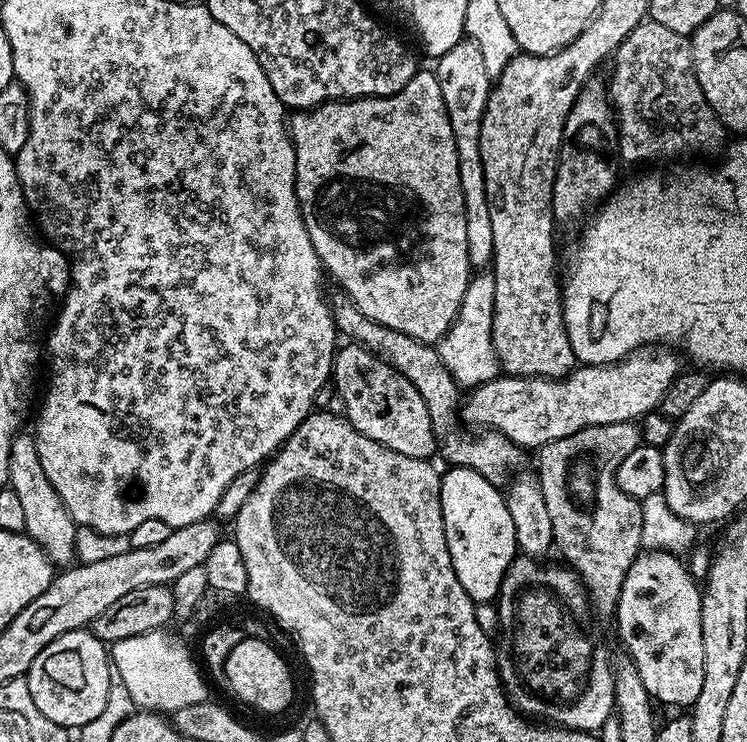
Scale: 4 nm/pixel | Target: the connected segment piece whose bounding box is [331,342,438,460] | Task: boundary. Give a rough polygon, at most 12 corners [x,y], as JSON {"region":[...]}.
{"region":[[353,342],[332,361],[343,415],[366,438],[432,460],[422,394]]}

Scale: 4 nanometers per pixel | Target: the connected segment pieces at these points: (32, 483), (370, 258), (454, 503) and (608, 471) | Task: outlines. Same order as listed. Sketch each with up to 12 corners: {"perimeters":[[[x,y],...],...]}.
{"perimeters":[[[35,435],[10,446],[24,532],[56,566],[77,559],[77,524],[38,462]],[[435,71],[290,116],[339,291],[435,345],[474,275]],[[469,468],[440,477],[454,574],[495,601],[518,555],[505,493]],[[635,423],[539,449],[554,548],[611,617],[642,551]]]}

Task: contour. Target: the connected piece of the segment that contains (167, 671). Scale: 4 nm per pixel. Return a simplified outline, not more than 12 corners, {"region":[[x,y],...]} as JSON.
{"region":[[161,630],[110,646],[135,707],[171,714],[210,696]]}

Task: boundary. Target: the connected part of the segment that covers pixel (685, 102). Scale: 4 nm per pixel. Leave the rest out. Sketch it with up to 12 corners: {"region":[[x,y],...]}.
{"region":[[645,20],[611,57],[628,164],[726,144],[691,39]]}

